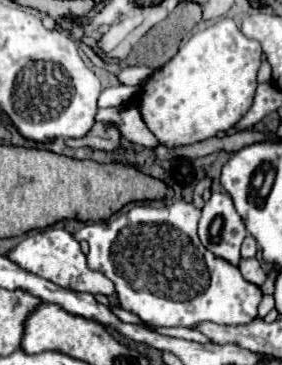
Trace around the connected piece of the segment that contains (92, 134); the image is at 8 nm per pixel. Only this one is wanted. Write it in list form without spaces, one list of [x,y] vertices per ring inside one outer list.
[[[96,116],[94,126],[90,128],[90,132],[84,138],[68,138],[66,144],[70,148],[80,148],[80,146],[88,146],[94,150],[104,150],[104,152],[112,152],[118,150],[122,146],[122,132],[118,128],[112,128],[104,122],[104,116]]]

